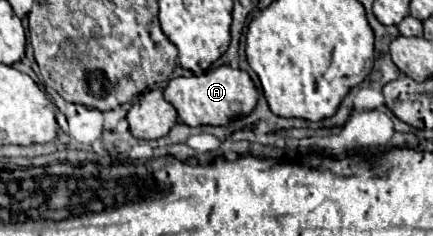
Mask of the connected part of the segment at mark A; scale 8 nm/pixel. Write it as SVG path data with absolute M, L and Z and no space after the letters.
M220 65L202 75L192 77L176 77L164 89L164 99L172 103L178 111L178 117L190 125L228 125L234 117L248 115L258 101L258 91L250 75L242 69L232 69L228 65Z

